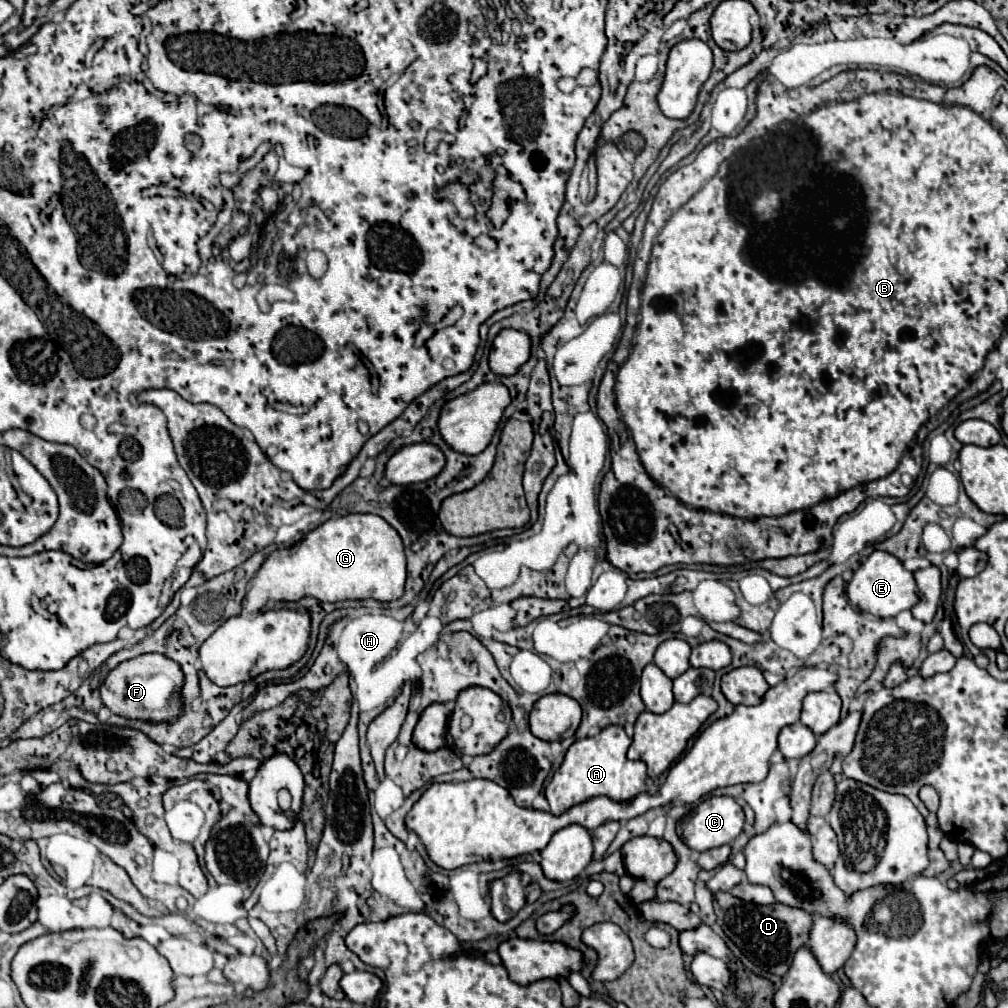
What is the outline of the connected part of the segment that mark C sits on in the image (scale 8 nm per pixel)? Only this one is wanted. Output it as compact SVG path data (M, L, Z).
M712 796L682 822L682 840L690 850L706 852L730 844L744 826L742 806L730 796Z

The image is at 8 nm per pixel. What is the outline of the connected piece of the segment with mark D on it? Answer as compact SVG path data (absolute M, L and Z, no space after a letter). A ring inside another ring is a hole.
M730 892L714 894L714 910L718 916L718 924L736 942L736 946L762 970L784 976L792 964L792 958L800 946L806 944L806 936L810 934L812 916L810 912L802 912L802 908L790 908L786 904L758 906L752 902L738 900Z

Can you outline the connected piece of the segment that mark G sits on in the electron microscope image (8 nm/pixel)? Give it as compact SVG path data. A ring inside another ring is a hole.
M348 514L324 522L292 548L272 552L250 582L244 612L256 614L270 598L286 602L296 602L304 596L314 596L322 602L368 598L392 602L402 596L404 582L406 556L398 532L376 514Z

